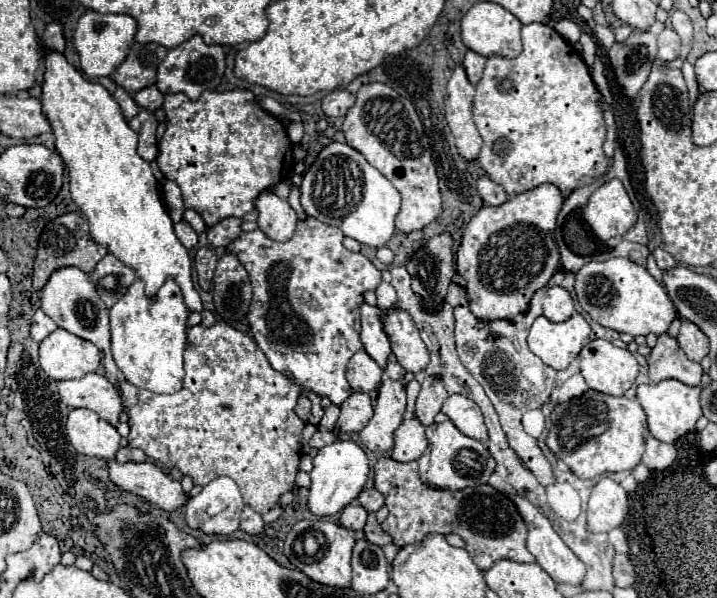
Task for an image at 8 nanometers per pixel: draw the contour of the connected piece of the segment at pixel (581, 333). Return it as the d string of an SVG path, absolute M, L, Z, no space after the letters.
M574 313L562 323L548 321L540 315L530 327L528 335L530 351L554 369L566 369L588 341L590 325L580 313Z

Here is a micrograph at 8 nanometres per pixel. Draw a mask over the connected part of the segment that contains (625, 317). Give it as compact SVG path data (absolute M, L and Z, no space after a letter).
M622 257L602 263L586 263L576 273L574 289L580 307L592 317L592 321L618 333L630 333L634 337L648 333L666 333L676 313L666 289L646 271L646 267Z

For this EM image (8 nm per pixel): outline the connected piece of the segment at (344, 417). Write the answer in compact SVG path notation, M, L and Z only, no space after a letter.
M352 393L340 409L338 427L344 433L360 433L372 417L372 399L366 393Z

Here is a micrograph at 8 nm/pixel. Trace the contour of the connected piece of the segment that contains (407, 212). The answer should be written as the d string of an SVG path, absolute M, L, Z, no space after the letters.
M366 83L356 93L356 103L348 109L342 131L346 143L360 151L366 161L376 167L402 195L402 207L396 217L398 231L410 233L424 229L440 215L442 199L430 143L424 135L416 107L408 99L400 97L392 87L384 83Z

